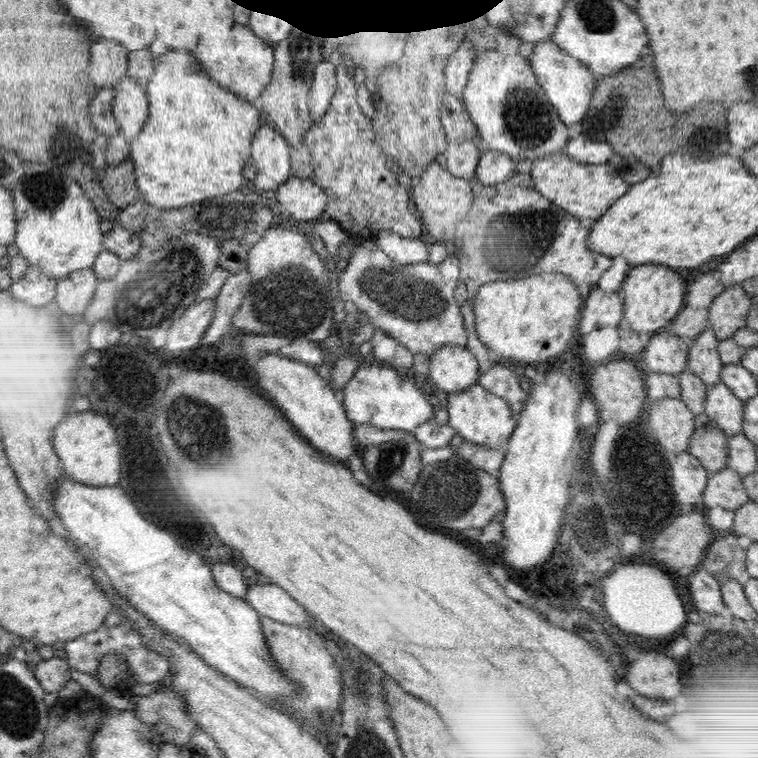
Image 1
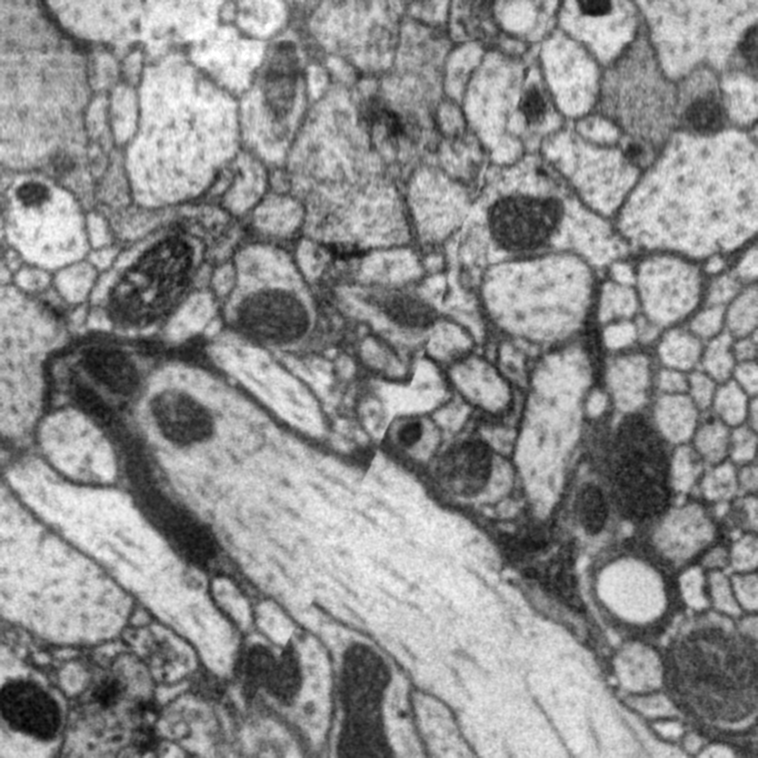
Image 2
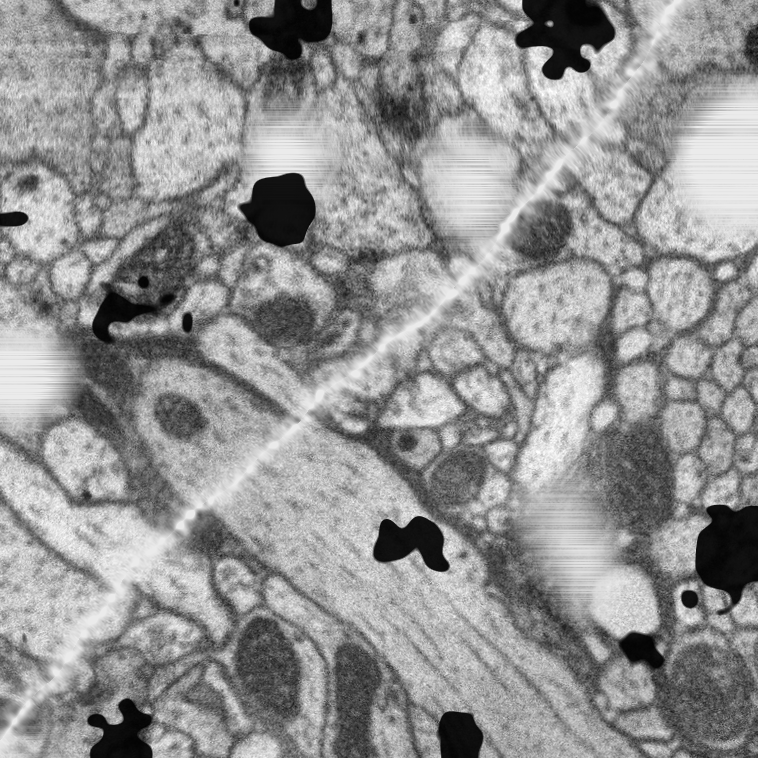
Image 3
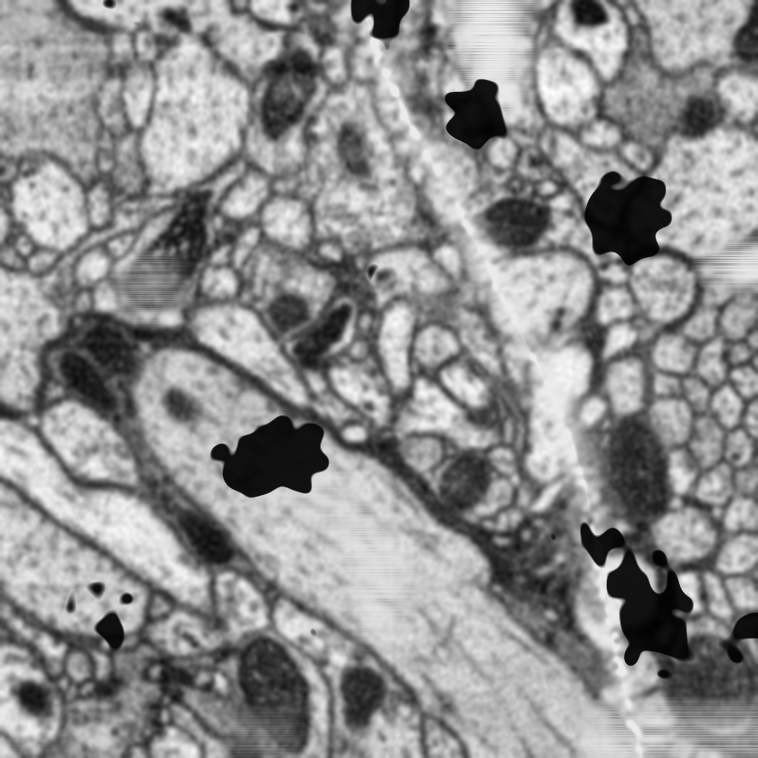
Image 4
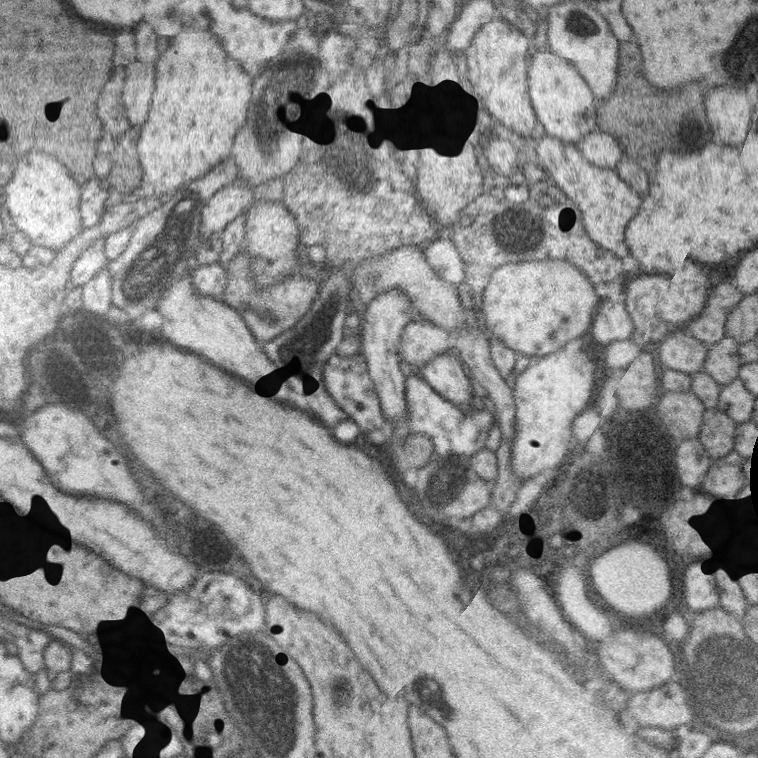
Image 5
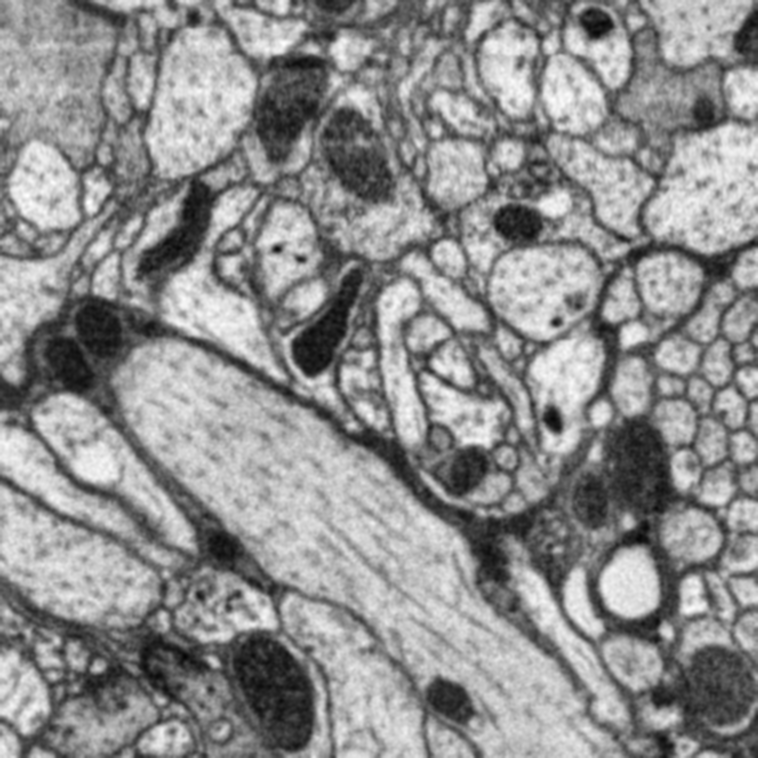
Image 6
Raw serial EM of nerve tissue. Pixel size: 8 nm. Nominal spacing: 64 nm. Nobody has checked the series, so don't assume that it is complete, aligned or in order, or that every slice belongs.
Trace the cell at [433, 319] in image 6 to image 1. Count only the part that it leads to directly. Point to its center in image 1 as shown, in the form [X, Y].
[454, 369]

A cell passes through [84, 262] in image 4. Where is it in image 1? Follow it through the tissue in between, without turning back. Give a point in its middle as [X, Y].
[72, 294]

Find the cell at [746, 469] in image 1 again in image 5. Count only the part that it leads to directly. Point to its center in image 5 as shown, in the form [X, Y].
[749, 441]

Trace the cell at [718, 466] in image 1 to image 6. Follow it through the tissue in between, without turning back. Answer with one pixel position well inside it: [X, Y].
[712, 443]

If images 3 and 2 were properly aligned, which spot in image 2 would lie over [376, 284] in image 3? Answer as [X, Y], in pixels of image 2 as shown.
[359, 282]

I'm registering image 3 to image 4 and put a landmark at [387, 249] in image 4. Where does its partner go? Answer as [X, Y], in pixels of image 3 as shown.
[397, 258]

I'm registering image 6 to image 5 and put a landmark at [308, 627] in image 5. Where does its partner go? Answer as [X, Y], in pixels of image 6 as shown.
[319, 620]

